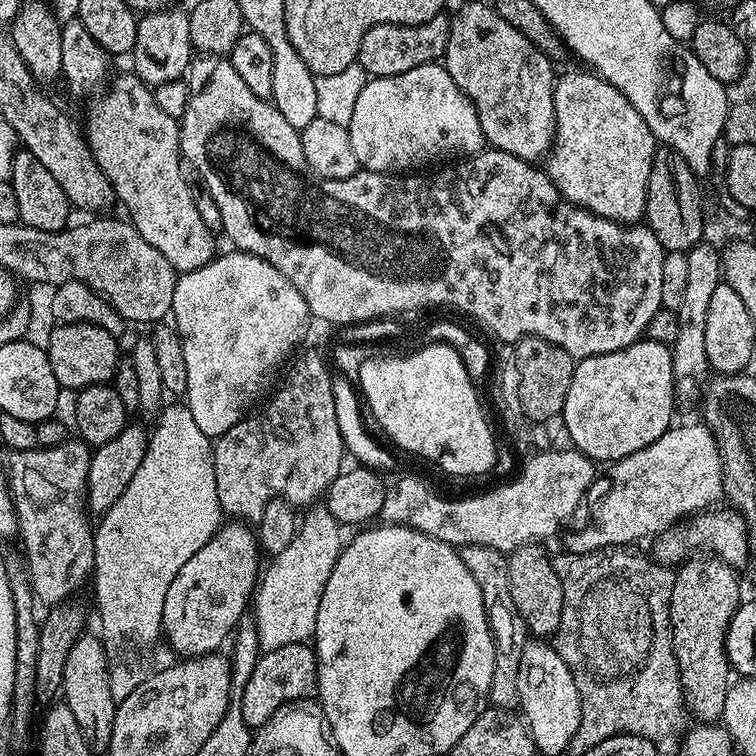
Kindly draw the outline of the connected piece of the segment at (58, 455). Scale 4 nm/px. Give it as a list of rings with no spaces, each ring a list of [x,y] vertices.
[[[73,438],[65,444],[56,444],[53,448],[37,446],[25,452],[8,452],[9,490],[17,510],[18,540],[24,543],[22,555],[28,562],[28,577],[32,583],[32,593],[44,606],[55,606],[71,601],[72,596],[84,583],[89,583],[96,566],[96,541],[94,528],[86,515],[86,497],[84,487],[90,470],[92,452],[89,445]]]

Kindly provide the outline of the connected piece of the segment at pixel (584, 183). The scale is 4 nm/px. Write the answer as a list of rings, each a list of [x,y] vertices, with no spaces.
[[[583,71],[561,75],[554,86],[556,139],[546,157],[546,171],[570,203],[632,226],[644,219],[646,186],[658,141],[619,90],[595,72]]]

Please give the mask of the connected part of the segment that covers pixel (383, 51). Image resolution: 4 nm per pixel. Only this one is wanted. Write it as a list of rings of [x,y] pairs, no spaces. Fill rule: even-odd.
[[[444,14],[421,24],[379,24],[366,30],[362,38],[358,63],[372,78],[406,74],[406,70],[414,70],[414,66],[439,61],[446,50],[449,34],[450,20]]]

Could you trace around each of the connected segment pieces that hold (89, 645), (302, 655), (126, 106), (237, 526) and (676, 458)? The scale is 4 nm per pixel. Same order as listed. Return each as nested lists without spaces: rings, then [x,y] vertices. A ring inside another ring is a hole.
[[[88,635],[77,637],[70,646],[70,654],[66,654],[62,703],[74,714],[78,726],[82,726],[82,734],[89,749],[93,753],[104,754],[108,751],[110,734],[114,730],[114,714],[118,702],[110,694],[110,659],[104,649],[105,641],[99,635]]]
[[[308,642],[291,644],[261,655],[254,666],[254,674],[250,674],[250,682],[246,682],[238,698],[238,707],[242,710],[242,718],[249,728],[258,730],[268,721],[270,714],[278,710],[278,706],[316,695],[316,654],[313,645]]]
[[[127,74],[128,76],[120,76],[116,81],[111,81],[107,90],[101,91],[99,95],[91,101],[92,105],[88,108],[88,132],[86,130],[86,141],[88,149],[92,152],[93,158],[98,162],[98,166],[102,170],[102,174],[106,174],[106,178],[112,184],[112,191],[115,199],[124,203],[124,208],[128,211],[127,219],[136,228],[138,234],[142,238],[146,238],[146,242],[150,242],[150,246],[154,246],[154,250],[158,250],[162,254],[162,258],[166,258],[166,262],[170,262],[170,266],[175,268],[177,273],[189,272],[190,270],[198,270],[202,266],[206,266],[211,262],[212,257],[217,255],[216,240],[213,229],[206,226],[206,222],[202,222],[202,216],[198,214],[196,209],[196,198],[193,189],[188,189],[188,184],[184,181],[184,176],[180,173],[180,164],[182,168],[182,157],[180,155],[180,125],[177,117],[165,114],[158,106],[153,89],[147,84],[143,84],[135,74]]]
[[[224,522],[206,546],[178,570],[166,593],[161,622],[169,646],[181,652],[181,657],[207,656],[225,647],[257,591],[261,556],[255,531],[247,523]]]
[[[684,424],[669,428],[658,442],[650,442],[642,450],[634,450],[626,458],[611,465],[608,485],[600,492],[600,497],[592,504],[592,521],[585,528],[572,532],[564,540],[564,548],[570,552],[599,552],[601,548],[613,546],[632,546],[635,540],[655,538],[661,532],[667,532],[677,522],[711,509],[724,495],[724,467],[714,434],[707,424]]]

